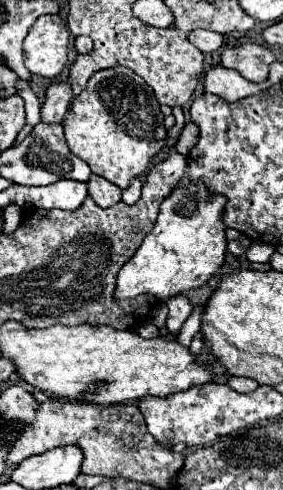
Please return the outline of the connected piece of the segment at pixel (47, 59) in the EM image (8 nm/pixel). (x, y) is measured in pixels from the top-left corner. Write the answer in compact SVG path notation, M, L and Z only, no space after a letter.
M41 16L23 42L25 66L31 74L57 78L67 64L69 32L61 16Z

